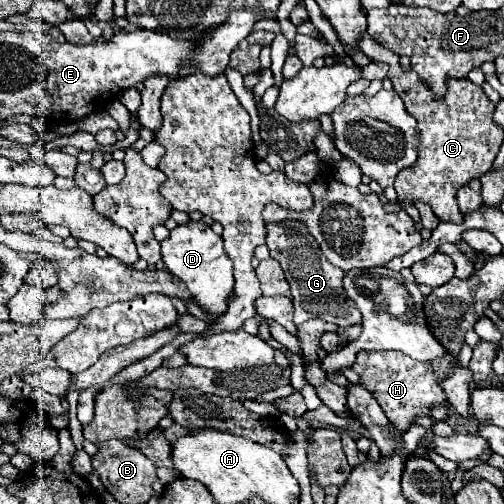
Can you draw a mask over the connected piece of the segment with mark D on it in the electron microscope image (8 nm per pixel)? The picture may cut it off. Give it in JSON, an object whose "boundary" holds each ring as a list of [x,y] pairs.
{"boundary":[[[189,220],[187,224],[171,230],[171,236],[161,242],[165,268],[175,274],[189,290],[197,306],[209,316],[217,318],[227,308],[227,298],[233,292],[233,264],[225,256],[223,238],[217,236],[205,222]]]}

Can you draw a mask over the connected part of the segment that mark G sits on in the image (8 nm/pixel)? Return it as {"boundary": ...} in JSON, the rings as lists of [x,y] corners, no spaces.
{"boundary":[[[285,220],[283,224],[267,224],[267,246],[271,250],[271,256],[279,260],[285,278],[291,286],[295,324],[303,324],[311,318],[321,318],[337,326],[351,326],[361,322],[361,314],[341,288],[343,270],[325,260],[325,256],[317,248],[317,242],[313,240],[313,236],[309,236],[305,224],[297,220]]]}

